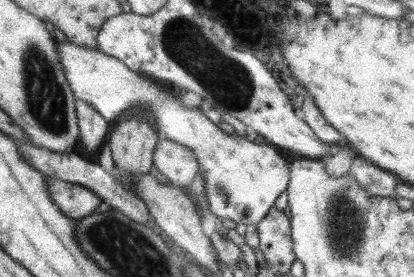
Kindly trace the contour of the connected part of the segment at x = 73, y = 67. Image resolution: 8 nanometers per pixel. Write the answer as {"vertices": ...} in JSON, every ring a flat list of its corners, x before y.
{"vertices":[[54,39,54,47,75,99,87,102,107,122,124,118,137,107,146,107,158,133,193,151,199,173,203,173,205,179,197,183,193,194,205,193,209,209,215,215,245,226,257,225,273,208,281,192,288,188,290,164,282,150,269,143,261,145,249,141,239,132,225,133,205,116,204,108,183,106,179,97,161,87,158,81,134,72,115,57,57,39]]}

